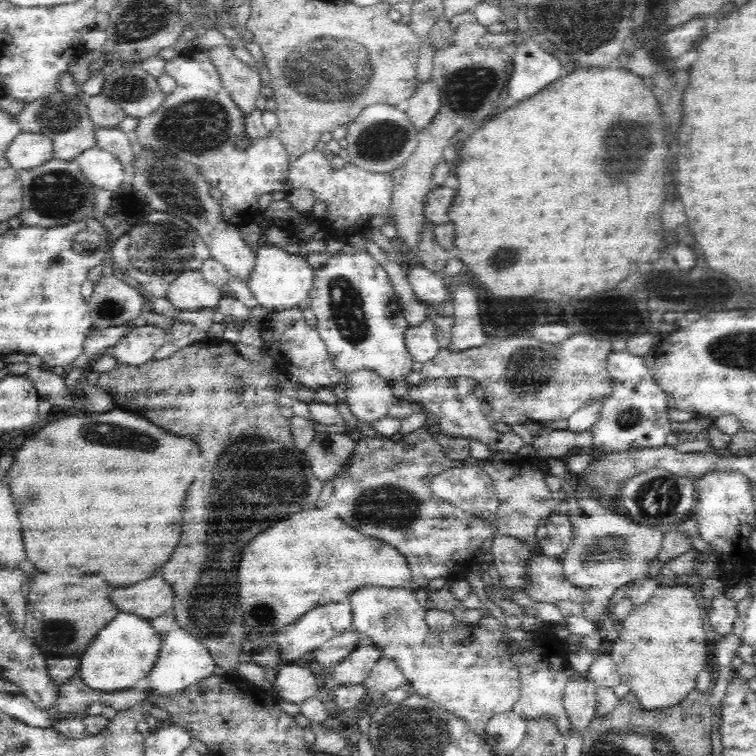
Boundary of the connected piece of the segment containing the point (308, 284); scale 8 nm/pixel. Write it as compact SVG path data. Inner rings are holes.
M266 244L257 250L256 265L247 284L258 305L266 308L270 314L274 314L298 308L302 301L309 298L314 280L315 271L302 256L289 254L286 250Z

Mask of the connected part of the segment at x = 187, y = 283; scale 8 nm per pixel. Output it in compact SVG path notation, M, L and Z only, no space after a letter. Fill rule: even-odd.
M200 270L187 271L168 288L167 300L181 312L216 310L222 292L209 284Z

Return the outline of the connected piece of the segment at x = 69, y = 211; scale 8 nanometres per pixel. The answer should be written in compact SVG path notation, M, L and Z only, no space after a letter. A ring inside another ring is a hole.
M48 160L30 170L18 171L23 188L22 210L17 216L21 226L52 228L88 218L94 210L94 185L74 161Z

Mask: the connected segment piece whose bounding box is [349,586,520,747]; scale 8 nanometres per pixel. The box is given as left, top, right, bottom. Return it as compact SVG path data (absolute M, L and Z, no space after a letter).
M362 586L354 590L351 602L353 610L353 629L361 638L367 638L374 643L384 658L392 659L410 682L415 694L430 700L450 714L461 717L472 732L493 747L494 738L486 733L489 721L498 714L513 711L513 706L519 696L519 672L512 665L511 655L506 642L502 639L503 631L482 630L478 623L457 621L446 632L430 631L425 621L426 610L417 601L414 587L386 588L384 586Z

